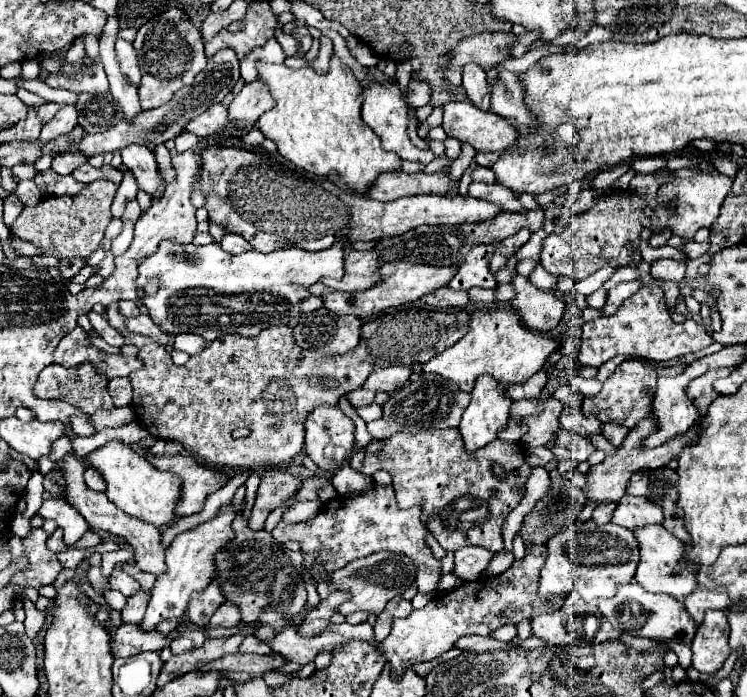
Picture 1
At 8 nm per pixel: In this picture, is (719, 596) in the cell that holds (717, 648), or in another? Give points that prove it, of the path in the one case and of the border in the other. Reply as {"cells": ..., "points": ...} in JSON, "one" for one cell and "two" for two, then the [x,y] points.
{"cells":"two","points":[[698,626],[703,622],[705,613],[708,610],[725,611]]}

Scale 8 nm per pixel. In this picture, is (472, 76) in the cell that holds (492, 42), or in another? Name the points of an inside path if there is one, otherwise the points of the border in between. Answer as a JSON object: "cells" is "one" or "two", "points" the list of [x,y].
{"cells":"two","points":[[462,86],[463,71],[468,64],[474,63],[475,65],[482,67],[486,72]]}

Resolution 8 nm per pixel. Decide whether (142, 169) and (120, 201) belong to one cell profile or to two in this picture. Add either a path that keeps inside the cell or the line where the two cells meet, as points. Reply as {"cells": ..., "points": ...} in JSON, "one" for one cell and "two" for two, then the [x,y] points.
{"cells":"two","points":[[128,170],[130,170],[130,172],[132,172],[132,174],[135,176],[135,179],[137,180],[140,190]]}

